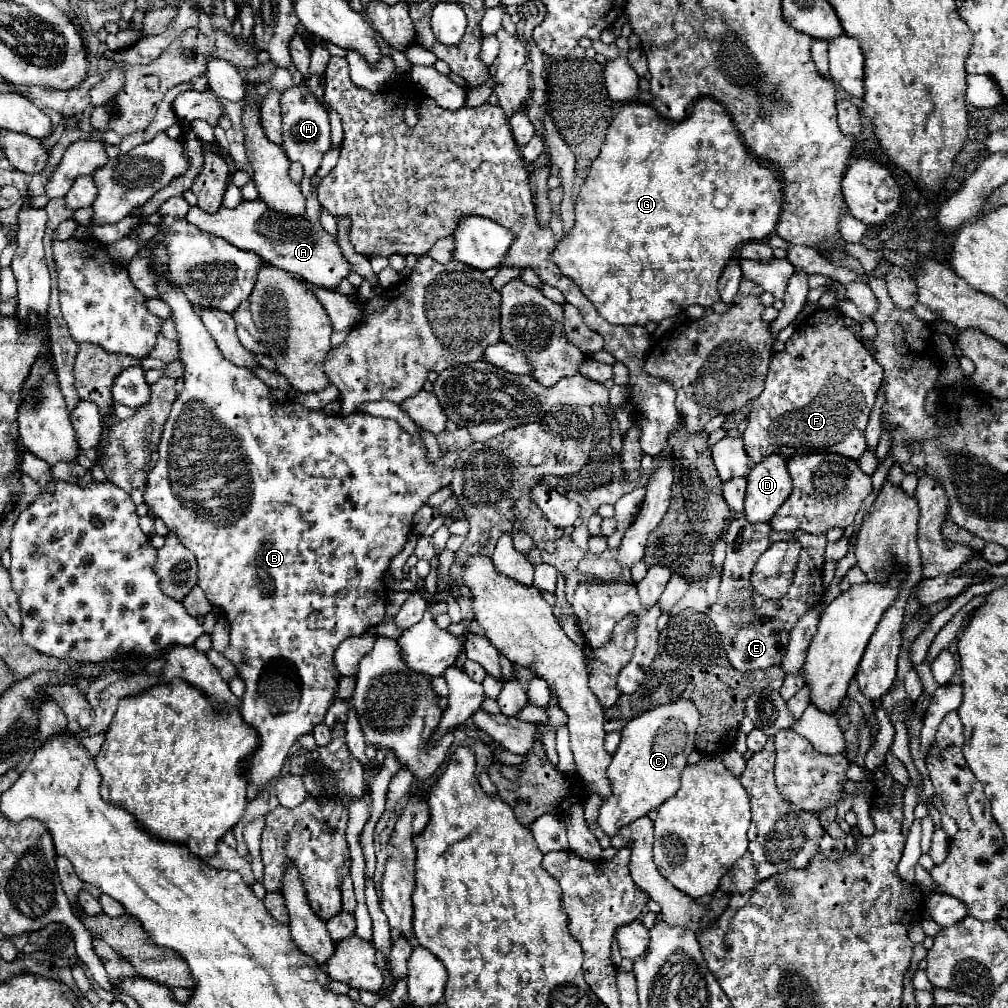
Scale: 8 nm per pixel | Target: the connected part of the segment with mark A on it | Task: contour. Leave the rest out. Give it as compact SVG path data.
M242 201L238 207L228 209L220 207L218 213L208 214L198 206L191 207L186 220L206 233L216 233L226 239L230 245L246 251L258 253L262 261L272 263L284 271L290 271L294 277L300 277L314 287L326 287L336 291L340 281L346 279L354 267L344 257L338 241L324 231L320 225L312 225L306 217L290 217L270 209L264 201Z

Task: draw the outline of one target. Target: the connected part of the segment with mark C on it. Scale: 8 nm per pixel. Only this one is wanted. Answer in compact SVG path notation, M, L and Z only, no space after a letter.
M680 699L678 703L658 705L624 727L622 741L608 767L612 793L604 797L598 817L598 825L608 837L652 809L658 809L680 789L680 773L686 767L686 757L694 751L698 721L700 713L694 703Z

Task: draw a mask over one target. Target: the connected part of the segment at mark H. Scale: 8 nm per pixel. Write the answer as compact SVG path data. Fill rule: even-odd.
M298 85L282 95L280 109L282 109L282 127L284 127L282 149L290 161L300 161L304 165L304 177L310 179L310 175L318 169L322 155L332 147L328 111L316 101L316 97L308 89Z

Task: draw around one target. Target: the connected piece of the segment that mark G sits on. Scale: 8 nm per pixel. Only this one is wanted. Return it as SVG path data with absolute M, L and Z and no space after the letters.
M714 99L694 101L692 111L684 121L666 121L650 105L644 105L640 101L630 101L620 107L618 115L612 119L606 131L606 141L602 145L602 151L592 163L590 173L576 199L576 225L568 233L568 237L564 237L560 245L554 249L552 259L560 267L560 271L580 287L580 291L592 301L592 305L598 309L600 315L614 317L618 325L646 325L648 321L662 321L666 317L684 313L690 305L696 303L702 307L710 307L712 303L720 301L716 285L728 259L732 259L744 243L764 241L772 237L780 211L782 211L782 183L776 169L750 155L750 151L744 147L738 129L734 127L726 109L718 101Z

